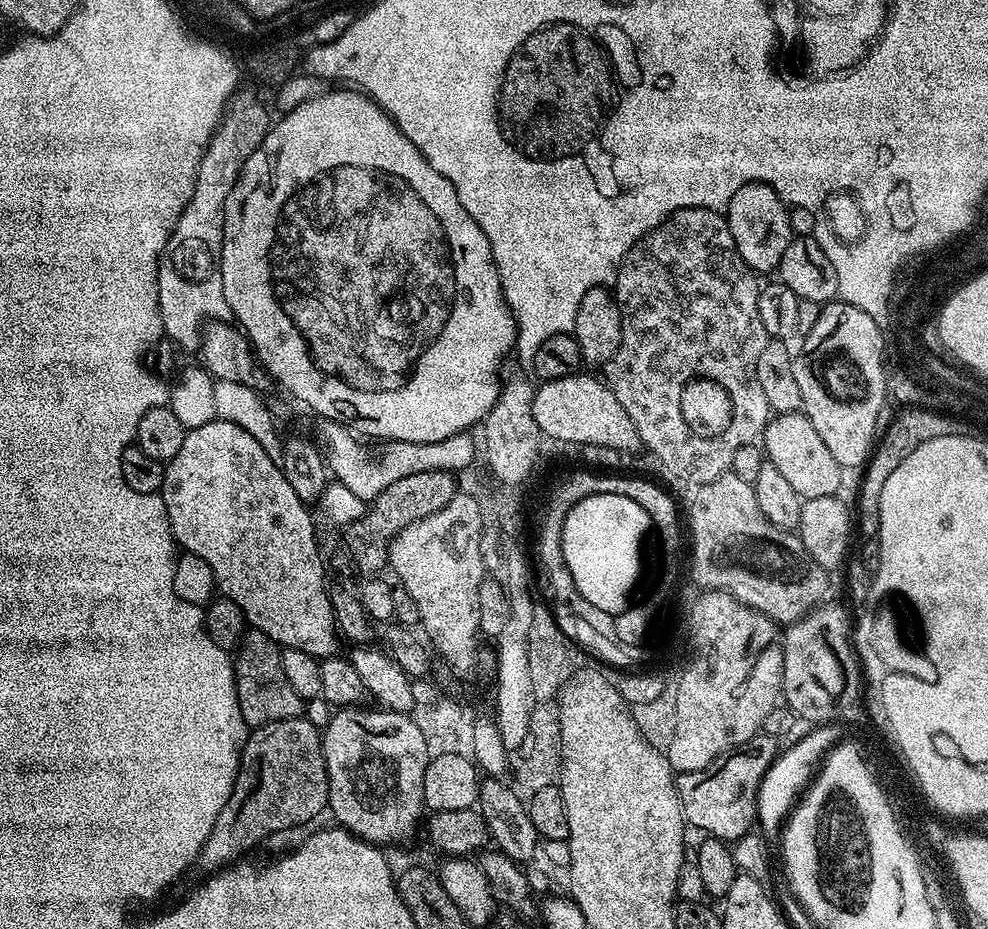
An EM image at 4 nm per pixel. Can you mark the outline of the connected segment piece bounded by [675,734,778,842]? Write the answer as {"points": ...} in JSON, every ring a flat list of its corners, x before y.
{"points":[[758,735,742,747,718,757,710,766,693,772,682,772,675,777,676,793,689,825,701,828,704,834,717,840,735,842,757,823,756,799,760,784,778,755,777,737]]}

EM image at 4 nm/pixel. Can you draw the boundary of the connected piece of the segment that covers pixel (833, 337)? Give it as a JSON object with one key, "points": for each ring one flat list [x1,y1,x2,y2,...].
{"points":[[831,302,821,307,818,322,814,322,810,331,803,333,802,339,804,345,801,346,800,353,795,353,792,369,794,382,798,382,798,391,802,394,800,407,804,415,810,418,810,422,814,422,814,430,818,430,822,442,826,442,830,454,834,454,841,468,867,465,878,436,876,423,880,420,884,399,888,400,890,396,884,368,884,332,881,325,874,318,870,318,870,314,858,310,858,306]]}

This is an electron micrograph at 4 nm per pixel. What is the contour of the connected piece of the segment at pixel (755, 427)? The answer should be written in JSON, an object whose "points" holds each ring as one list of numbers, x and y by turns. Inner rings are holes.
{"points":[[683,208,670,213,653,232,647,232,631,248,616,270,614,299,622,314,622,342,618,346,618,354,614,354,614,358,606,365,607,386,614,398,622,402,626,414,630,414,640,435,641,445,652,451,653,458,670,475,677,476,680,480,689,480,692,486,714,482,714,478,729,471,734,450,738,450,738,446,757,443,763,437,764,428,770,419,766,394,762,394,762,386,758,383,758,358,762,358,762,350,766,350,770,337,758,314,758,294,762,284,756,280,759,280,757,273,746,266,746,262,742,262,742,254,738,254,738,246,734,246,734,234,730,234,727,219,720,212,711,212,705,208]]}

